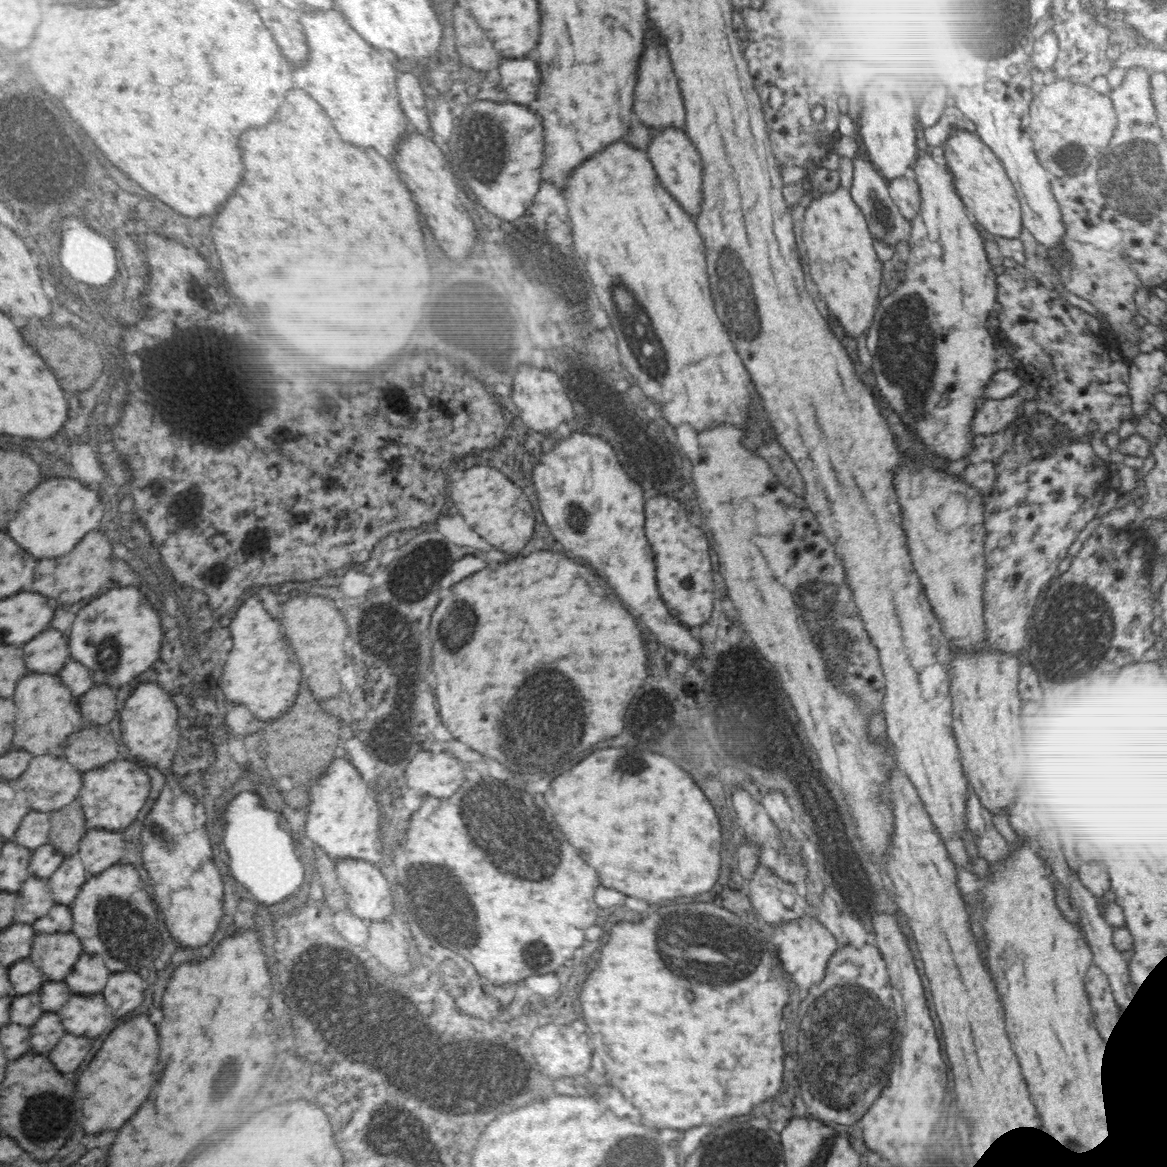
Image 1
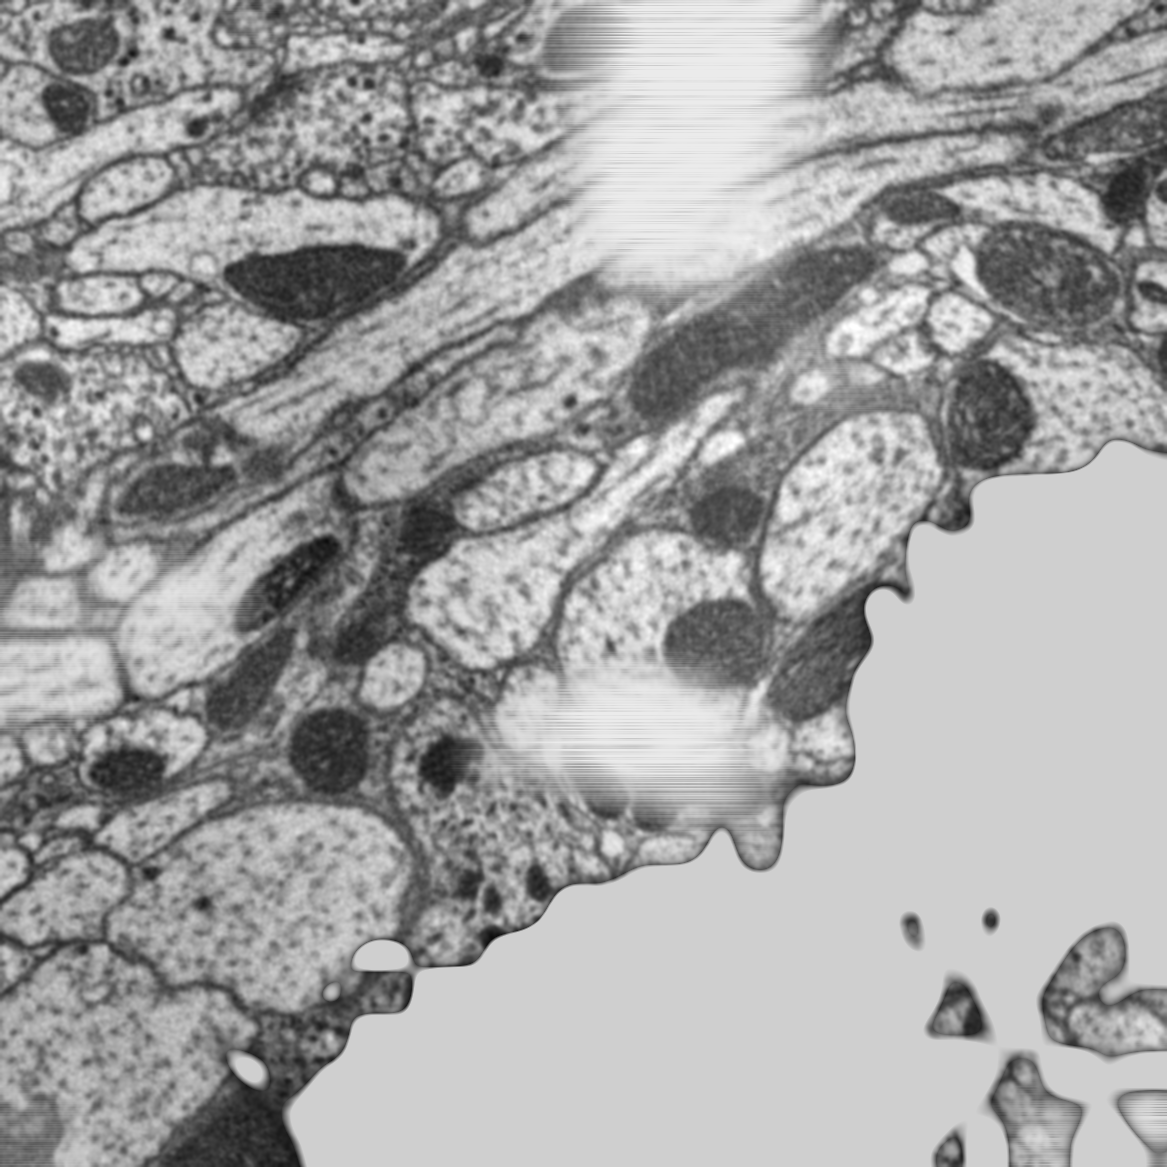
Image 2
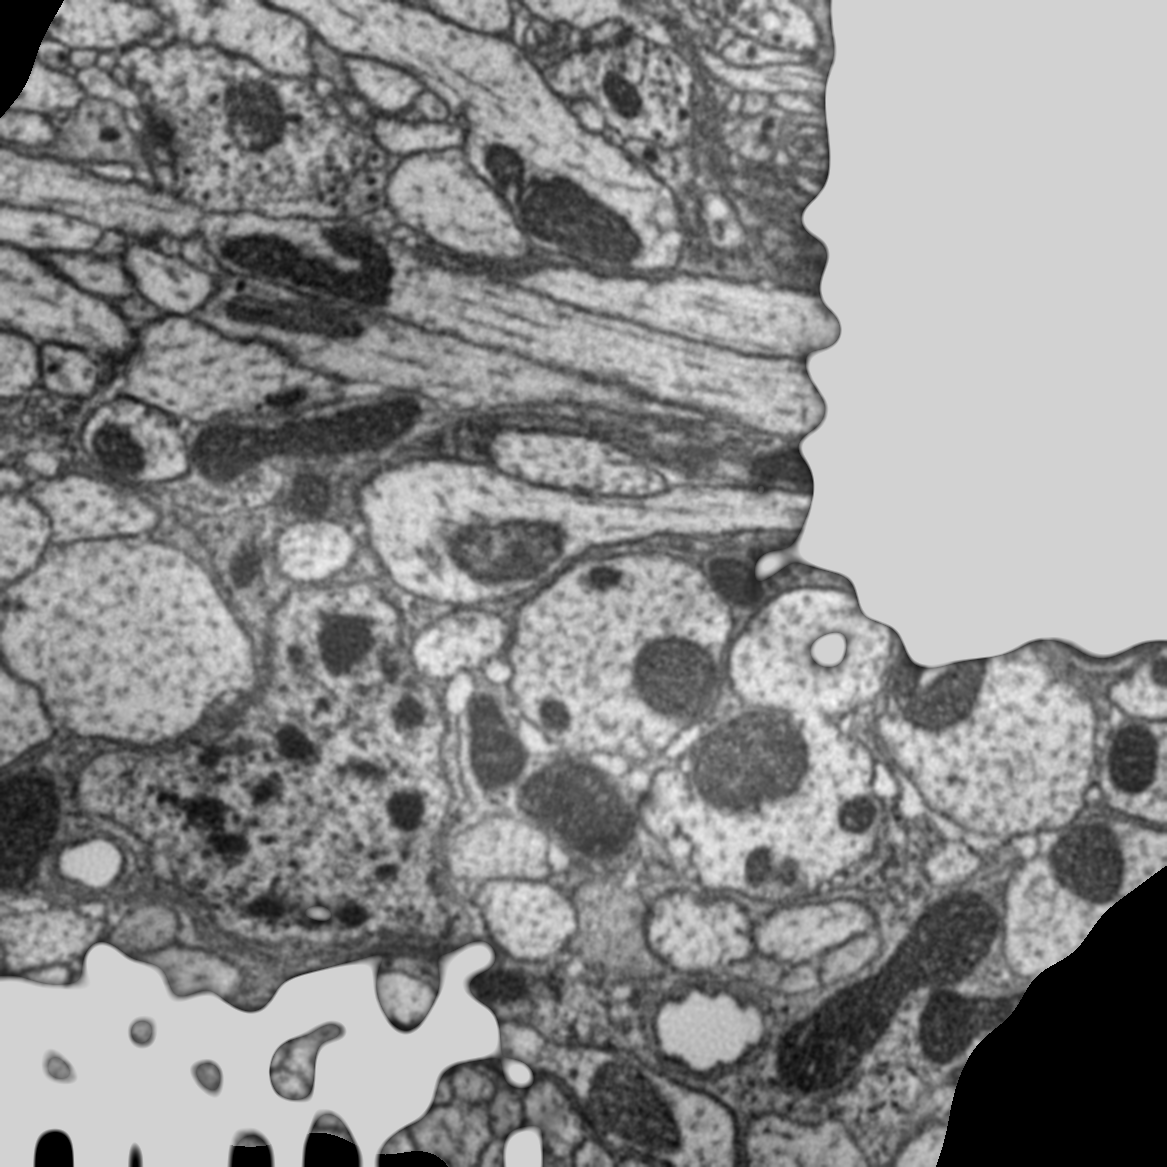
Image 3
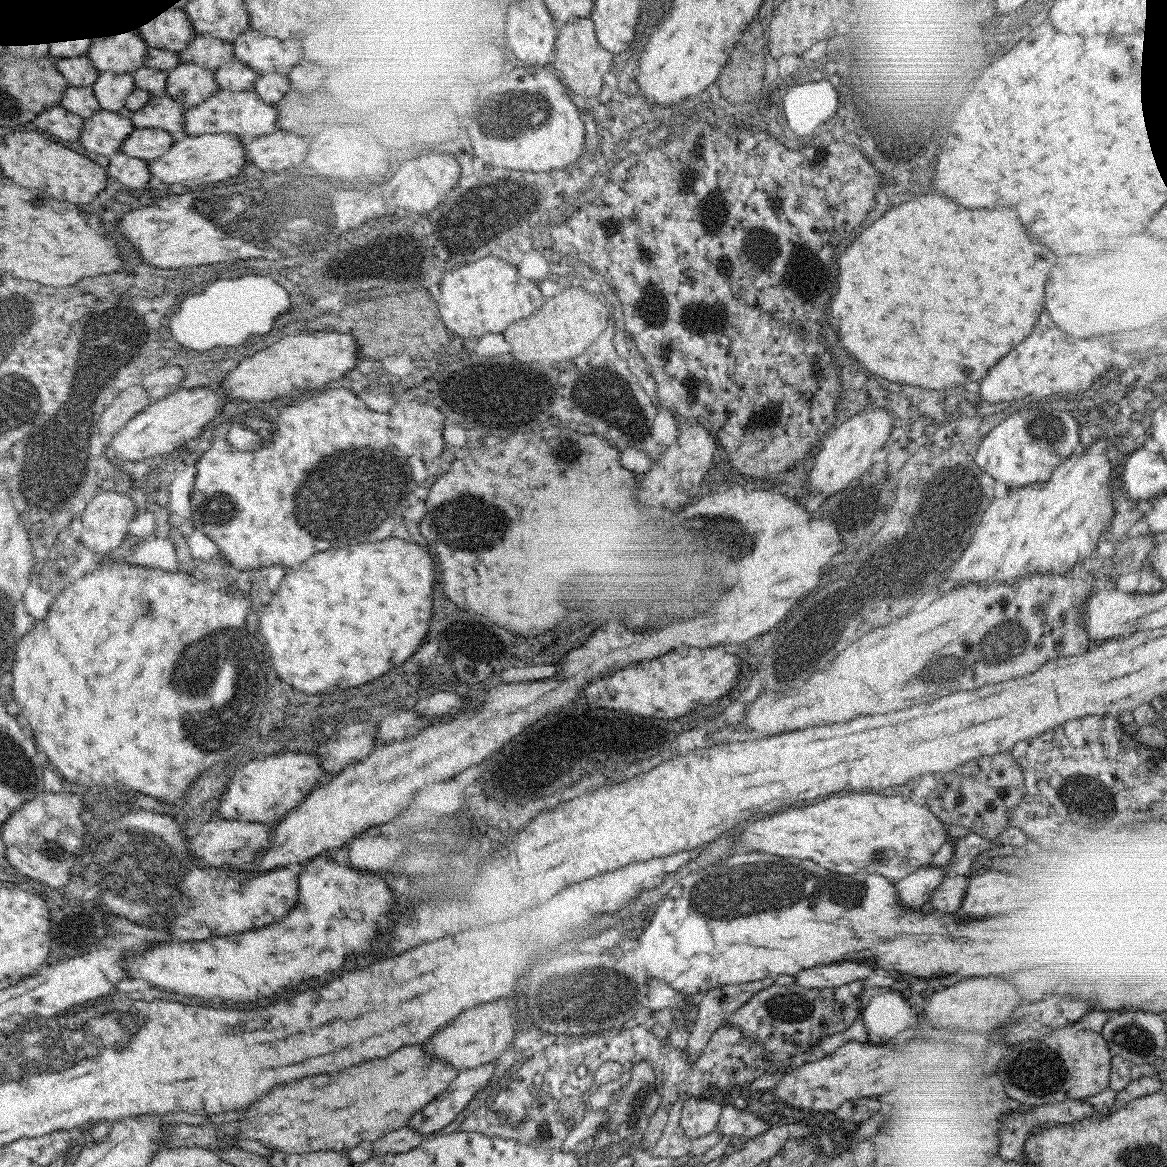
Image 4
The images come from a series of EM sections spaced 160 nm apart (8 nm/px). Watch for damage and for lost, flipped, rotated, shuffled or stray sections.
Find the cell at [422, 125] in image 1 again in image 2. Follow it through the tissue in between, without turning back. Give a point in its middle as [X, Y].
[55, 847]

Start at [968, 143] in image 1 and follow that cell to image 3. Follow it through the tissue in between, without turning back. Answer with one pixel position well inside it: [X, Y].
[469, 1]

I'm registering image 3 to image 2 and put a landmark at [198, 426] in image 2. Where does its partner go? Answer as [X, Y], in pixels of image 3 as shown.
[351, 235]

